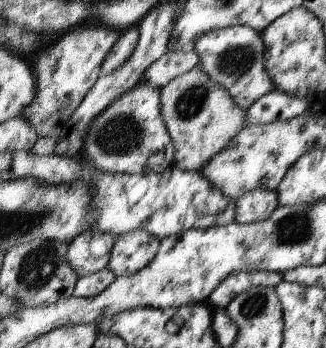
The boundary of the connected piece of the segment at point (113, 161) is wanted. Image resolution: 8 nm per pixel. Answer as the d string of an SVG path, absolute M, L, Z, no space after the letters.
M142 81L129 92L125 92L121 98L117 98L105 112L101 112L97 120L91 122L81 156L95 168L111 174L161 174L173 167L174 141L162 118L161 90Z

